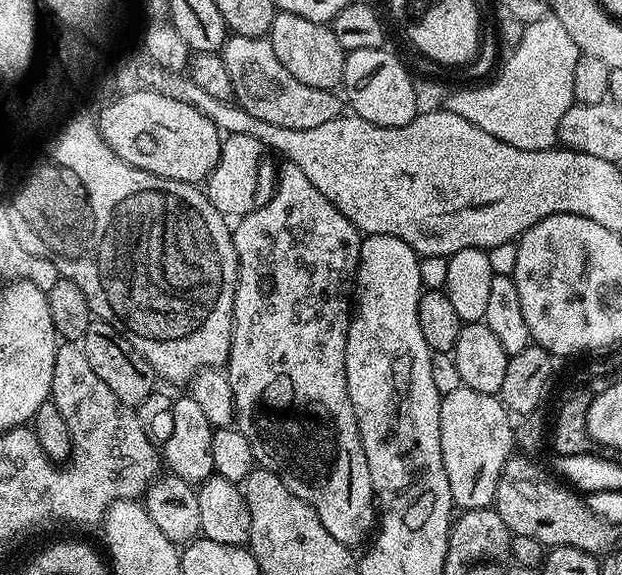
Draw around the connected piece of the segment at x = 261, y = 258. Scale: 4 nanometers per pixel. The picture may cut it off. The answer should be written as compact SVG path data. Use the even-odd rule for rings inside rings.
M289 162L283 163L278 169L278 187L274 189L274 197L264 206L260 206L260 210L241 217L233 225L232 231L238 255L238 285L234 295L232 346L224 371L232 386L236 426L242 431L244 438L248 438L248 446L252 446L255 465L275 472L284 482L284 486L288 486L288 490L296 494L296 498L304 498L304 502L308 502L308 506L312 506L316 514L320 514L320 522L324 522L324 530L328 530L328 534L332 534L336 542L347 546L362 543L365 545L376 528L376 501L368 470L368 458L364 458L364 446L360 438L356 414L352 410L352 398L348 394L346 377L346 339L352 319L352 301L356 296L363 233L359 232L358 227L352 222L348 222L348 218L344 218L344 214L340 214L340 210L336 210L336 206L332 206L332 202L328 202L328 198L324 198L324 194L320 194L316 186L312 186L312 182L308 182L300 166Z

